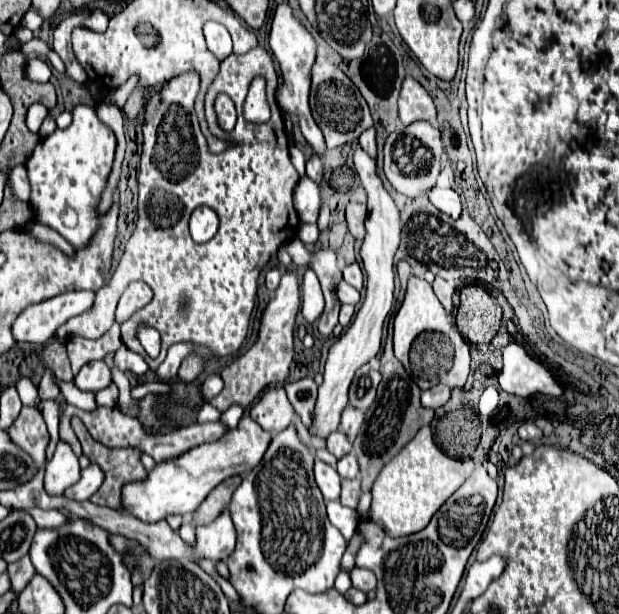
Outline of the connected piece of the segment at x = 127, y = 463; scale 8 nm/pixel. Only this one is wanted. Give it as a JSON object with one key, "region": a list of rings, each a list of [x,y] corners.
{"region":[[[72,419],[72,427],[82,443],[84,455],[90,457],[92,463],[98,463],[106,475],[102,487],[90,497],[96,505],[106,505],[112,509],[120,509],[120,489],[124,483],[134,479],[144,479],[146,469],[140,463],[140,451],[136,449],[108,449],[102,443],[94,441],[86,431],[80,419]]]}

